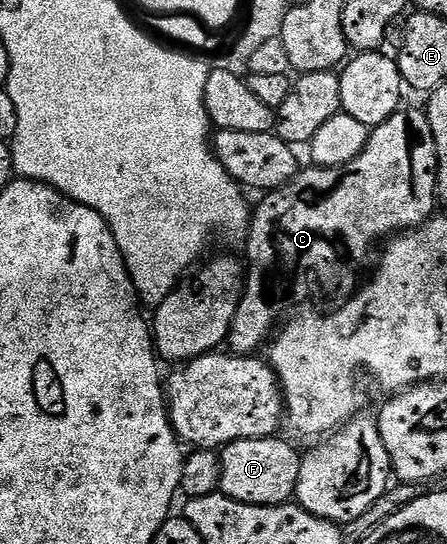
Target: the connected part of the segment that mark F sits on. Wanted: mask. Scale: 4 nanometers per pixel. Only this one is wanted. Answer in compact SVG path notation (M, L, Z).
M281 436L235 440L220 451L220 493L248 506L284 506L297 493L302 455Z

